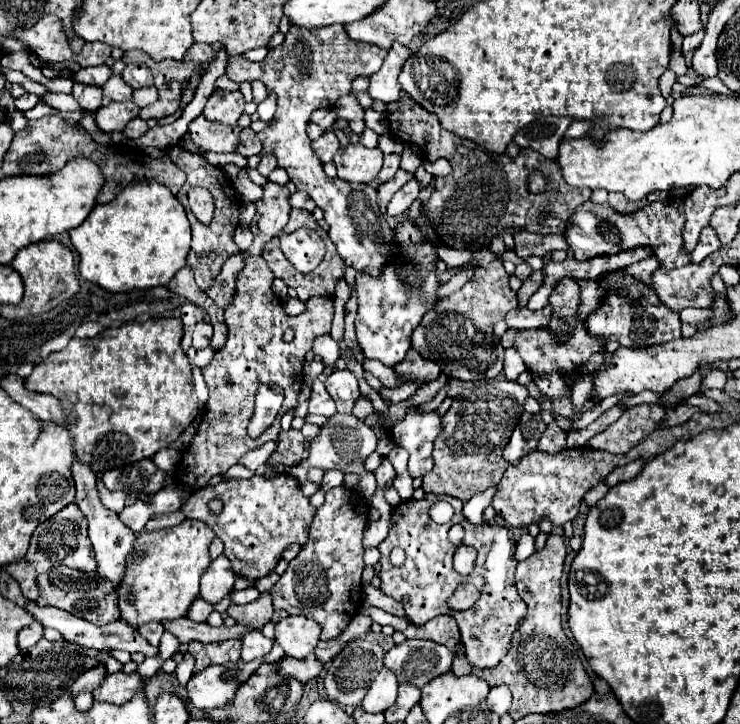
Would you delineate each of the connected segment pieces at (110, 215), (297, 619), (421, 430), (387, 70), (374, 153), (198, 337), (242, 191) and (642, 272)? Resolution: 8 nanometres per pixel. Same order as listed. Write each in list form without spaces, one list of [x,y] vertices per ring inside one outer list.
[[[158,182],[126,186],[112,202],[94,206],[88,218],[68,234],[80,254],[82,278],[108,292],[166,286],[186,266],[190,252],[190,224],[184,206]]]
[[[288,616],[276,624],[276,642],[284,648],[286,656],[306,658],[320,642],[322,628],[316,620],[306,616]]]
[[[416,408],[408,410],[406,418],[390,430],[390,438],[394,440],[394,444],[406,448],[410,454],[408,470],[412,478],[424,476],[432,470],[432,444],[434,436],[438,436],[440,430],[442,422],[436,412],[418,414]]]
[[[392,44],[382,68],[370,76],[370,88],[368,88],[368,94],[374,98],[374,100],[380,100],[380,102],[386,102],[386,104],[392,104],[392,102],[398,102],[400,100],[400,82],[398,82],[398,76],[402,72],[402,66],[404,62],[410,58],[412,50],[408,50],[406,46],[402,44]]]
[[[358,142],[340,148],[340,152],[334,156],[334,164],[338,170],[338,178],[370,184],[382,168],[382,158],[384,154],[380,148],[366,148]]]
[[[198,322],[196,326],[194,326],[194,348],[196,350],[202,350],[202,348],[206,348],[208,344],[210,344],[210,338],[212,338],[212,328],[210,328],[210,324],[208,322]]]
[[[245,171],[238,174],[238,178],[234,180],[234,188],[244,202],[256,202],[262,196],[262,186],[254,184]]]
[[[654,256],[644,258],[642,262],[630,264],[628,268],[622,270],[622,274],[632,276],[634,280],[642,280],[646,286],[652,286],[652,274],[654,274],[654,272],[656,272],[656,260],[654,260]]]

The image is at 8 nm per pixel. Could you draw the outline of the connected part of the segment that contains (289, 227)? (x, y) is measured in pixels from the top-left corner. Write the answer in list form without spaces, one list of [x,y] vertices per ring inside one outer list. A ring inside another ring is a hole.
[[[292,208],[292,212],[290,212],[290,222],[286,224],[284,232],[290,234],[290,232],[294,232],[294,230],[298,230],[298,228],[312,228],[312,230],[316,230],[318,224],[316,224],[314,216],[312,216],[308,210]]]

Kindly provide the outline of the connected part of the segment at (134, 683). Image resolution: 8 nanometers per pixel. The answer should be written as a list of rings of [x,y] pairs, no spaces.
[[[116,672],[116,674],[108,674],[102,680],[102,684],[92,692],[92,698],[94,702],[124,704],[126,700],[130,700],[130,696],[134,696],[134,692],[138,692],[138,688],[142,688],[142,680],[136,672],[132,674]]]

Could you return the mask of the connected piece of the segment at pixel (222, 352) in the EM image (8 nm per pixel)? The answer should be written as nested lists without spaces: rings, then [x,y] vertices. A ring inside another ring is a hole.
[[[246,256],[244,268],[236,274],[236,294],[232,304],[226,306],[228,340],[220,350],[214,352],[212,362],[200,368],[210,390],[210,398],[196,436],[182,452],[180,474],[176,478],[190,492],[204,488],[212,476],[224,474],[248,450],[260,448],[264,442],[278,438],[282,414],[298,406],[298,394],[304,386],[304,356],[312,348],[316,336],[330,332],[334,316],[332,300],[308,300],[308,310],[304,314],[288,316],[280,298],[272,292],[272,280],[274,274],[260,256]],[[286,328],[296,330],[294,342],[282,340]],[[262,382],[276,382],[284,390],[284,404],[274,424],[260,438],[252,440],[246,426],[254,414],[254,394]]]

